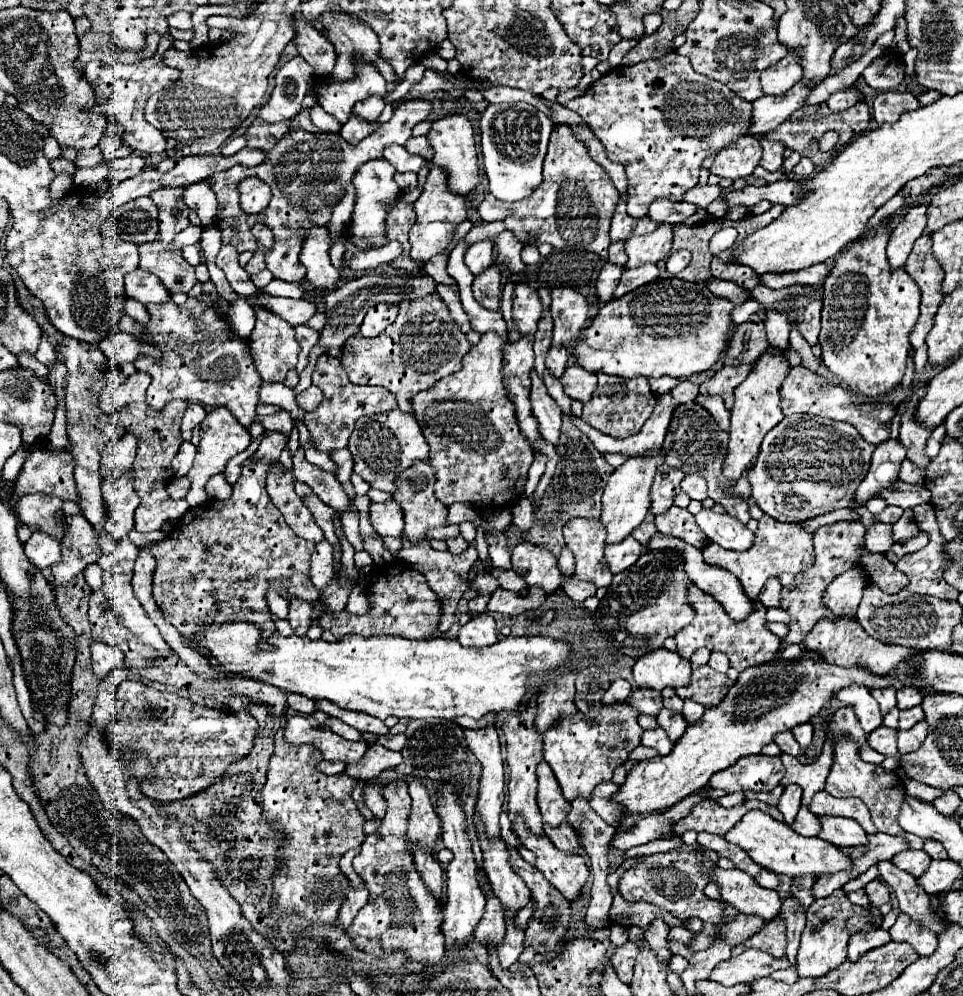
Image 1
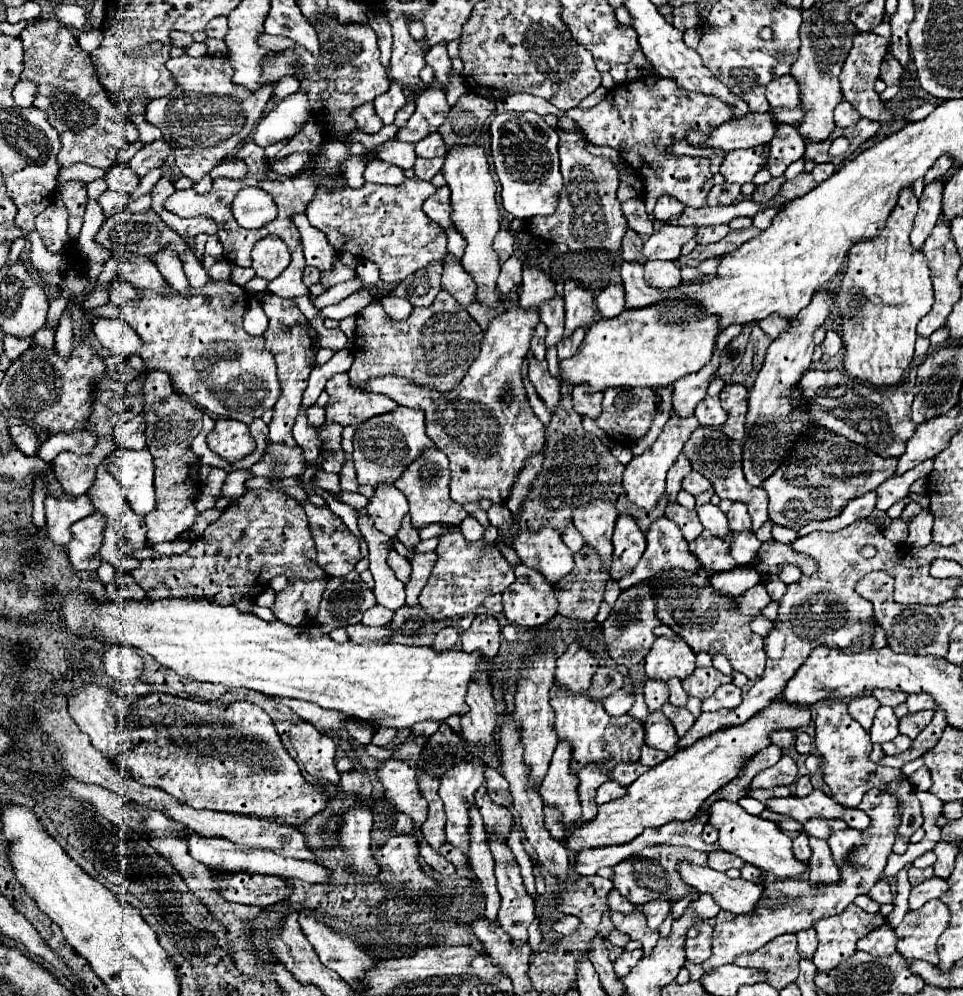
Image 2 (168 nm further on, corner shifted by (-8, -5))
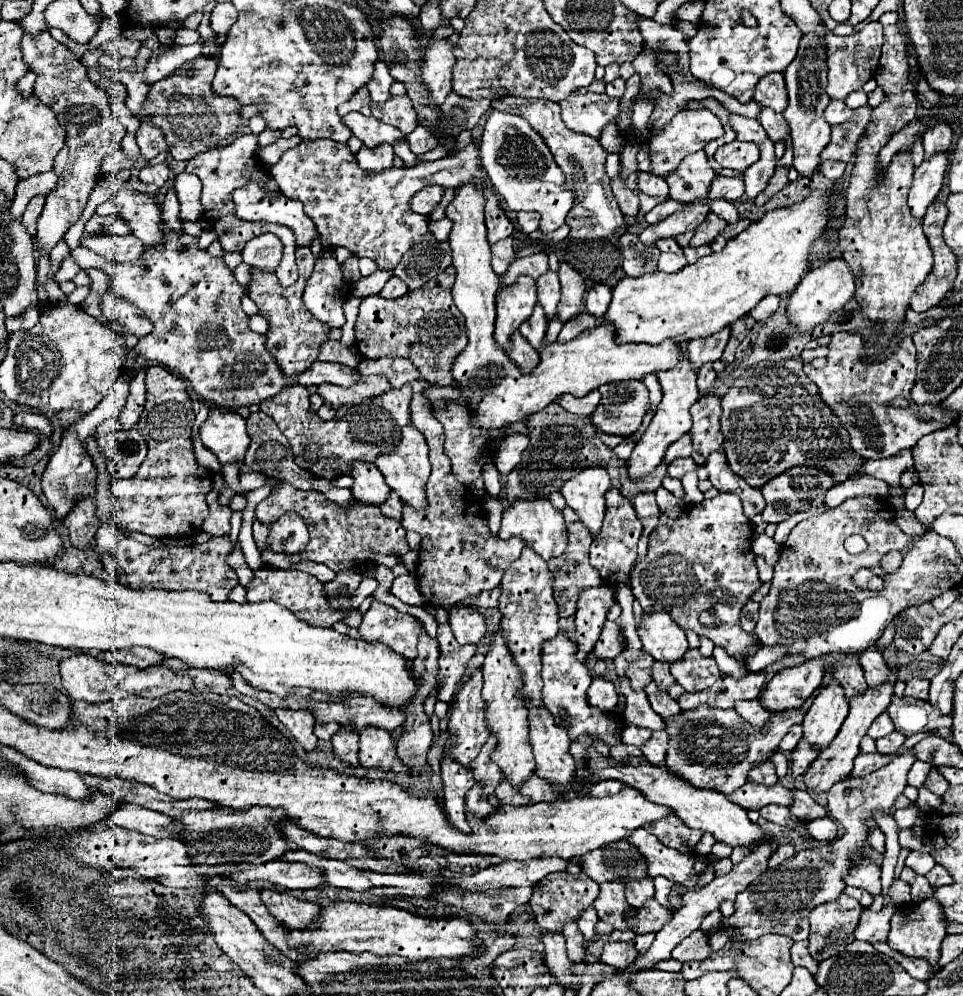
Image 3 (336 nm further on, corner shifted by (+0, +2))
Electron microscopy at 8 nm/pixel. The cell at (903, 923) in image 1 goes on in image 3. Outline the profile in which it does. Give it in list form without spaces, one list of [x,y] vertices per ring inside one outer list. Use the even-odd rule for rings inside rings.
[[[924,899],[916,905],[910,907],[898,907],[896,913],[890,919],[890,935],[888,935],[888,945],[902,955],[908,957],[920,957],[926,959],[930,965],[938,961],[940,957],[940,943],[946,937],[944,921],[942,921],[942,907],[936,903],[936,899]]]

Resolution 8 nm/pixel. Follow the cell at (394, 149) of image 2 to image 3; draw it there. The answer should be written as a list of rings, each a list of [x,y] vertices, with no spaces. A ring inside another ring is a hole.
[[[348,113],[342,117],[342,123],[366,145],[366,147],[378,147],[382,143],[398,143],[404,137],[396,131],[396,127],[390,127],[374,117],[366,117],[362,113]]]

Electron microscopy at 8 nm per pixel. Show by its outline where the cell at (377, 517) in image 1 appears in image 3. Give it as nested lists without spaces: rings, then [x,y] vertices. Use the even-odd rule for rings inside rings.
[[[356,461],[350,469],[350,477],[354,479],[350,491],[362,503],[378,507],[384,503],[386,495],[390,493],[390,487],[386,487],[386,481],[382,479],[382,473],[378,471],[378,467],[374,467],[374,463]]]

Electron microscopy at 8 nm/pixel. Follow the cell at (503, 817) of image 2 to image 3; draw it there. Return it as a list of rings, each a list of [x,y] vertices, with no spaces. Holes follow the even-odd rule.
[[[490,735],[488,741],[484,743],[484,747],[480,749],[478,757],[474,759],[474,763],[470,763],[470,769],[474,771],[476,781],[484,783],[484,793],[490,795],[494,793],[494,789],[498,787],[498,781],[502,781],[502,769],[492,761],[492,753],[496,747],[496,737]]]

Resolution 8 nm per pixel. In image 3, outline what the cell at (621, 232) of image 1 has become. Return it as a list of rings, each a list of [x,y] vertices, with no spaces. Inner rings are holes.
[[[622,235],[620,239],[622,245],[622,267],[624,273],[630,277],[642,277],[648,273],[658,271],[658,257],[660,249],[656,245],[644,245],[636,235]]]

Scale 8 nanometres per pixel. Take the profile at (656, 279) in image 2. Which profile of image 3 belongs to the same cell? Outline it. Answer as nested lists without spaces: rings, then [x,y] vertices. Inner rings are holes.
[[[662,253],[658,259],[658,269],[664,273],[678,273],[682,267],[686,267],[688,261],[684,255],[676,255],[676,253]]]

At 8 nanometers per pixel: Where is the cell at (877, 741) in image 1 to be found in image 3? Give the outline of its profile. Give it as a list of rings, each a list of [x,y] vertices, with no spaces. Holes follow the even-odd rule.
[[[894,731],[894,733],[878,739],[878,741],[876,741],[876,749],[878,749],[878,753],[882,753],[882,755],[890,755],[890,753],[896,753],[896,751],[902,747],[904,741],[906,741],[906,737],[904,737],[902,733]]]

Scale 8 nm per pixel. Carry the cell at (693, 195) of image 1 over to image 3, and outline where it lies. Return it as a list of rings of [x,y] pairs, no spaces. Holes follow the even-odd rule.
[[[716,177],[710,187],[710,199],[724,199],[724,201],[738,201],[744,195],[742,177]]]

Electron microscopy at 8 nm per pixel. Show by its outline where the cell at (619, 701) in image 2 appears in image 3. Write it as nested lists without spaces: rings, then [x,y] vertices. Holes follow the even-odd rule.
[[[596,677],[588,689],[588,703],[592,707],[598,707],[600,711],[612,711],[618,705],[618,693],[614,689],[612,681],[606,681],[602,677]]]

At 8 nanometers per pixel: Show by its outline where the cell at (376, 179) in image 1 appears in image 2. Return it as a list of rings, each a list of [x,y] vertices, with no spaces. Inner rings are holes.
[[[374,160],[366,164],[364,170],[364,180],[372,182],[372,184],[388,184],[388,186],[400,186],[402,182],[406,182],[404,170],[398,166],[390,166],[382,160]]]

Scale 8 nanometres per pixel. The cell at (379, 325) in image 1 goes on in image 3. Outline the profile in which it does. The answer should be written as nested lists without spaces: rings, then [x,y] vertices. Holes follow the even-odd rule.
[[[392,277],[388,283],[386,283],[386,287],[380,291],[380,295],[384,297],[384,299],[398,299],[398,297],[402,297],[402,295],[406,295],[408,293],[408,287],[406,287],[406,283],[402,283],[402,279],[398,279],[398,277]]]

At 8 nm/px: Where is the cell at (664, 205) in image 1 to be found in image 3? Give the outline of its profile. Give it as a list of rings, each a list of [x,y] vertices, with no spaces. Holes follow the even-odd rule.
[[[640,171],[636,183],[638,183],[638,189],[650,197],[668,197],[668,185],[662,177]]]

